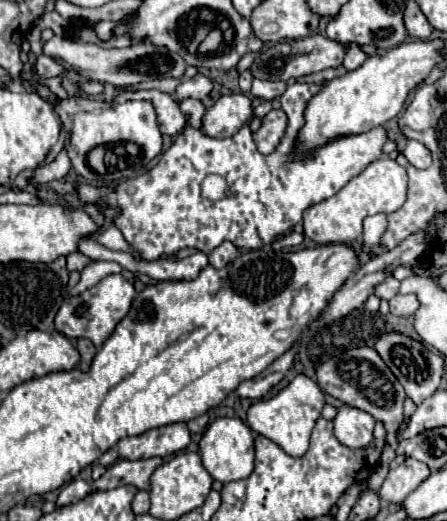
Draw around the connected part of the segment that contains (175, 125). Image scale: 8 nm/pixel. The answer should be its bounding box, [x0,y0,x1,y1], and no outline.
[114,89,186,135]

